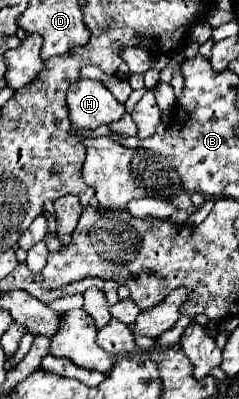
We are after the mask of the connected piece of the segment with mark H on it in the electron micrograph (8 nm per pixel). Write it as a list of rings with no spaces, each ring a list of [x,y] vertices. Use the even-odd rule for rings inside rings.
[[[79,79],[67,93],[69,121],[83,129],[95,129],[103,123],[119,121],[125,107],[99,81]]]

